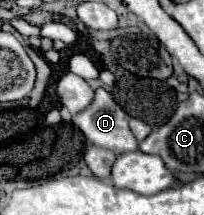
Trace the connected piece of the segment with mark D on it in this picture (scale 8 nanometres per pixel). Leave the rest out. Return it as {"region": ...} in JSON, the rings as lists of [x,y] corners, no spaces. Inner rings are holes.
{"region":[[[102,86],[94,90],[88,108],[78,112],[72,122],[82,130],[86,140],[116,152],[130,152],[138,148],[138,140],[128,128],[128,114],[114,102],[112,94]]]}

